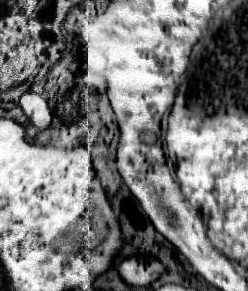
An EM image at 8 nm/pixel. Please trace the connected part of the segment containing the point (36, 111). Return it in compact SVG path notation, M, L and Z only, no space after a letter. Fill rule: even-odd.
M23 93L19 101L25 117L31 121L31 125L39 131L47 129L51 125L51 111L47 107L47 101L37 93Z

